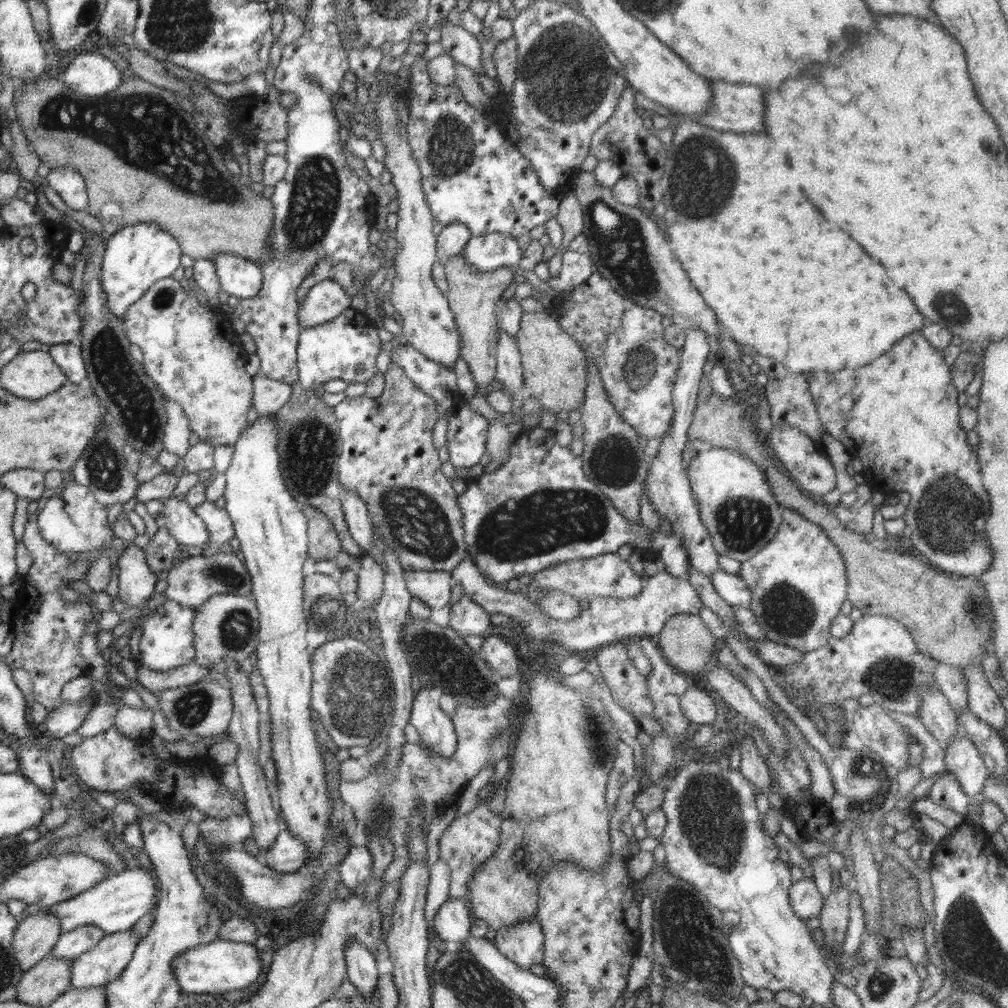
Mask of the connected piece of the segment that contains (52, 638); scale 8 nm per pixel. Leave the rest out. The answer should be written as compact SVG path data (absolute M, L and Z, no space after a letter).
M36 515L26 521L22 541L32 556L32 566L23 578L21 595L12 600L10 625L14 631L14 642L11 651L3 656L3 661L12 670L23 668L29 672L33 701L39 702L49 712L63 705L60 697L62 686L90 670L79 647L86 627L93 621L90 605L80 599L71 603L58 593L69 582L84 580L89 560L84 555L68 554L48 544L40 534Z

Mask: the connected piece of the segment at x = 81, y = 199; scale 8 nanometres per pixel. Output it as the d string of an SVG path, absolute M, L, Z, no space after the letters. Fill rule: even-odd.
M65 166L64 168L51 169L47 175L47 181L60 195L64 204L70 208L82 211L88 206L83 176L73 168Z

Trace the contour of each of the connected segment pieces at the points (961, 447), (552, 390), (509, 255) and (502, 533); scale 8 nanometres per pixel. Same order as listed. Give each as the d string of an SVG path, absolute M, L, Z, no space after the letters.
M918 332L900 338L894 344L894 348L890 350L890 354L878 356L876 360L872 360L866 366L850 370L840 370L840 372L807 372L804 376L808 382L812 400L816 405L816 411L818 411L818 419L822 422L825 432L828 432L836 440L840 440L850 455L860 458L863 466L863 470L860 473L865 478L870 491L879 491L881 494L888 495L903 492L910 494L910 504L907 506L907 511L903 516L905 520L905 531L903 534L910 538L914 553L945 574L961 575L962 577L973 574L978 577L990 568L993 559L993 552L989 547L990 542L987 541L987 536L985 535L989 515L988 492L984 490L984 481L982 481L981 466L975 451L976 448L967 443L967 431L960 427L960 405L957 401L959 392L953 385L951 372L946 362L944 362L942 352L932 347L928 343L928 340L924 338L924 335Z
M549 310L522 313L515 336L521 355L526 390L545 410L558 414L581 409L586 398L588 360L582 347L560 325Z
M489 232L470 237L461 253L465 254L468 264L482 272L509 266L518 277L526 274L519 265L522 249L517 239L505 232Z
M538 428L532 434L520 434L512 441L513 445L509 447L509 459L494 471L493 474L486 475L482 478L476 478L467 482L466 492L458 495L458 504L463 516L463 531L465 534L465 543L467 554L473 559L473 563L478 567L481 574L489 576L498 585L505 585L507 581L514 577L520 577L522 574L534 574L546 567L551 567L556 563L564 563L566 560L576 560L588 558L589 556L598 556L606 552L616 553L618 548L623 544L630 544L633 548L636 547L642 552L646 552L646 558L661 560L665 564L665 571L677 577L687 578L689 568L692 567L679 536L672 533L662 533L657 531L652 535L644 529L641 520L631 522L624 518L612 502L596 487L594 482L587 480L584 474L581 456L575 456L569 448L558 446L552 440L554 436L548 436L543 430Z

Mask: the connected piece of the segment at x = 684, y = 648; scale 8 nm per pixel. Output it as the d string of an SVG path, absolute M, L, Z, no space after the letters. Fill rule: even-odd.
M683 614L671 616L655 641L675 669L691 674L711 659L716 638L699 615Z

